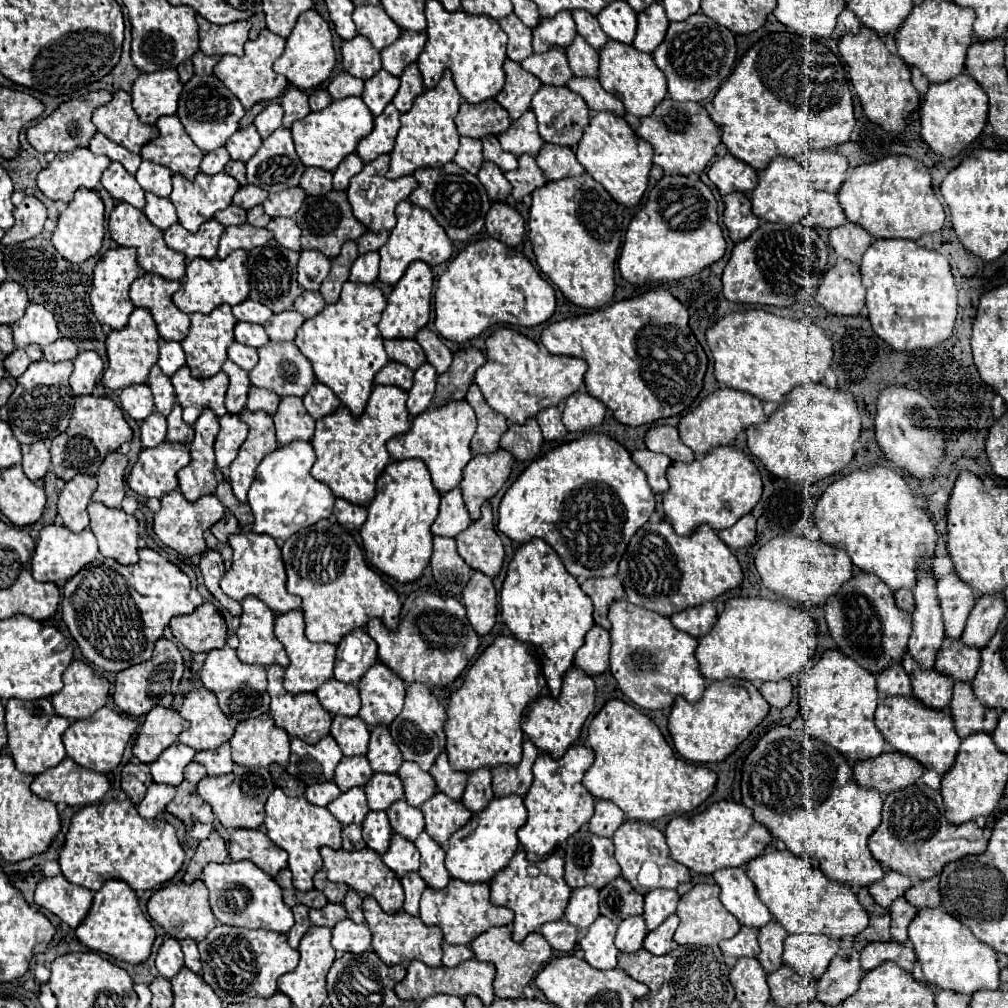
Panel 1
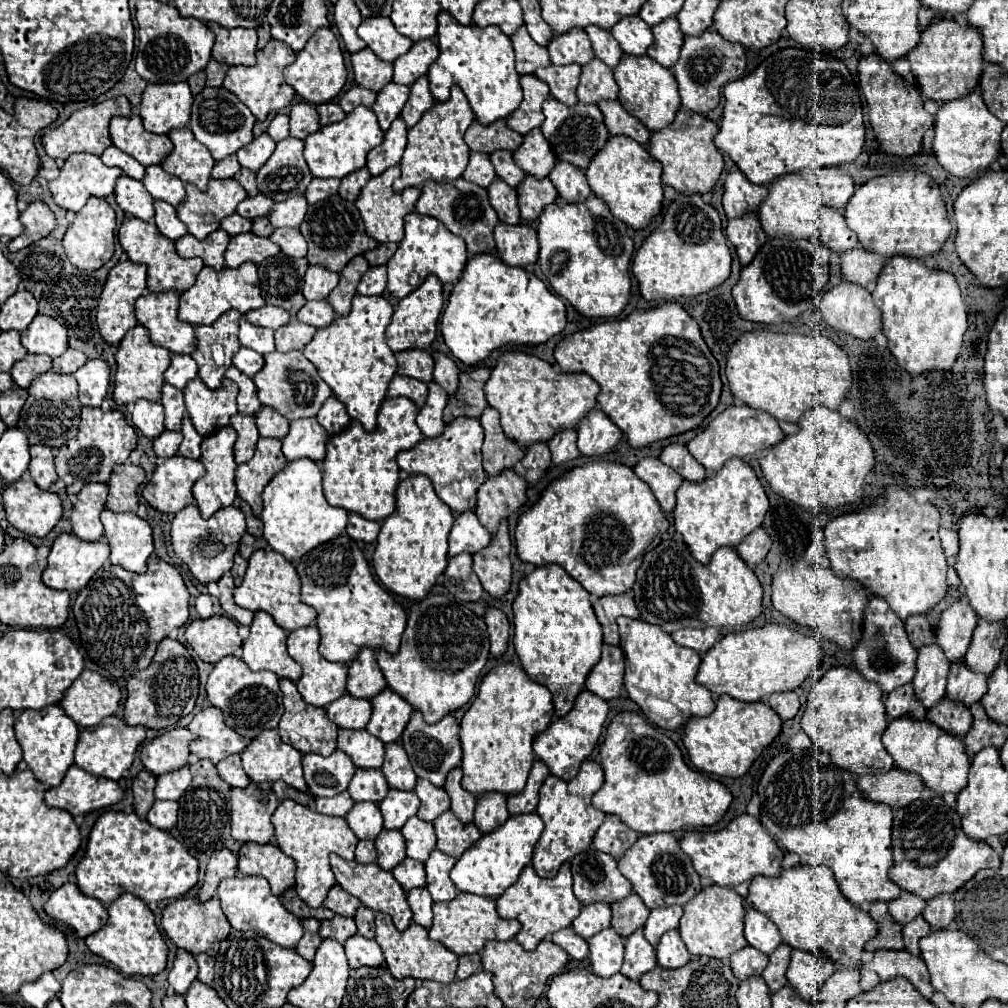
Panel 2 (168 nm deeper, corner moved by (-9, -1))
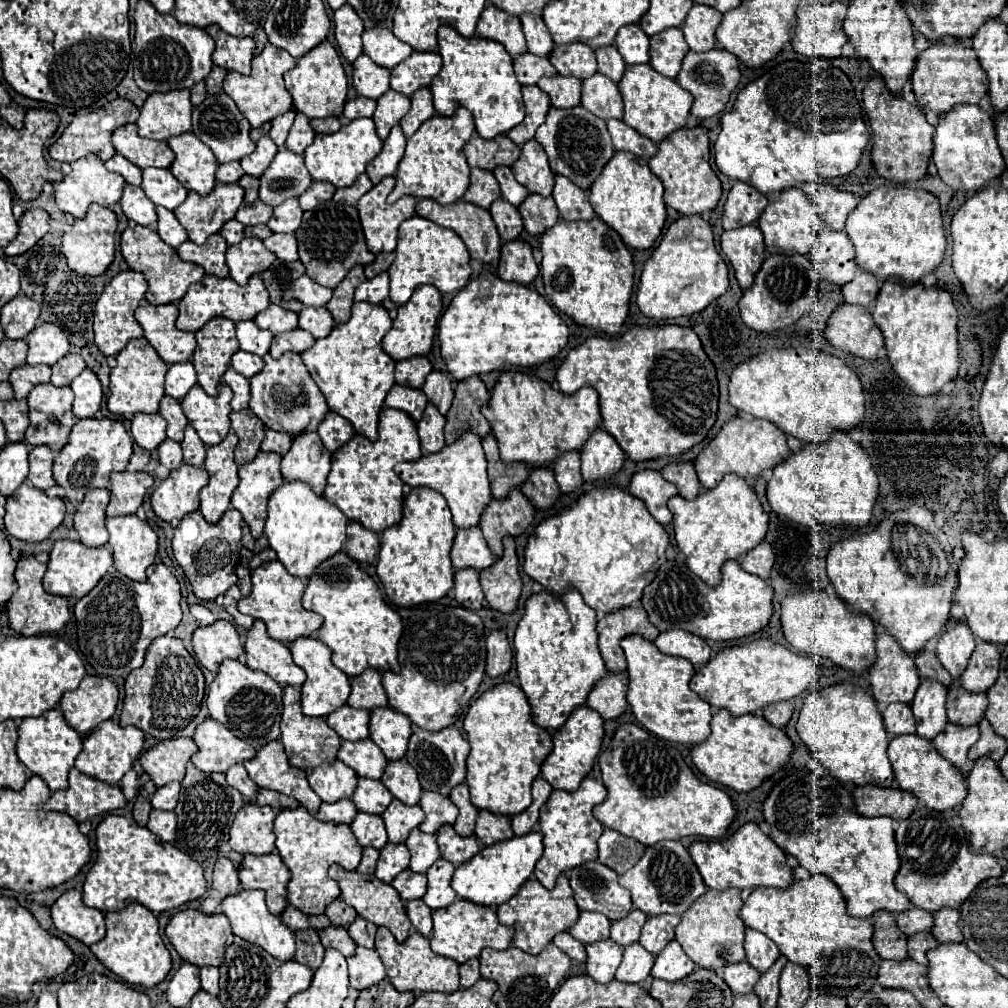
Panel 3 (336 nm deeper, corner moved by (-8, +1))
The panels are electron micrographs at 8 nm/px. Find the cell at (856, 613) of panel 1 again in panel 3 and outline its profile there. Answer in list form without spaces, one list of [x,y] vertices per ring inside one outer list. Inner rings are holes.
[[[877,631],[877,659],[869,667],[869,683],[879,703],[911,703],[919,685],[917,667],[901,645],[887,633]]]

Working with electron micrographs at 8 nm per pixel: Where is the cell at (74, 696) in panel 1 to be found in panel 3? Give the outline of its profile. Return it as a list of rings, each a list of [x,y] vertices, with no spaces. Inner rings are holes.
[[[87,675],[75,691],[61,697],[61,711],[67,723],[81,735],[93,731],[101,721],[111,719],[119,701],[117,685],[99,675]]]

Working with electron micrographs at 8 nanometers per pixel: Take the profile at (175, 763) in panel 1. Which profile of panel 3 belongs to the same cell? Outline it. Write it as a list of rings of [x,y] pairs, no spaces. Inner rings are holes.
[[[173,781],[169,785],[163,785],[163,787],[157,787],[157,791],[155,791],[153,799],[151,799],[151,805],[155,809],[165,809],[165,811],[175,809],[177,797],[179,797],[179,789],[181,789],[181,785],[177,781]]]

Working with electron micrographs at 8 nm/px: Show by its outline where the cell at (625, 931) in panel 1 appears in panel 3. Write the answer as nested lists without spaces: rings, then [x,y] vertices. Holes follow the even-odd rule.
[[[633,943],[623,949],[623,961],[615,973],[615,979],[625,983],[641,983],[651,975],[653,961],[653,953],[649,953],[641,943]]]

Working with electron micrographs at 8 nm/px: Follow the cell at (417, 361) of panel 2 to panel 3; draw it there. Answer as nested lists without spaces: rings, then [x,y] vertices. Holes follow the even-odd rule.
[[[415,355],[403,361],[397,361],[395,365],[395,381],[399,385],[409,385],[415,389],[421,389],[421,385],[425,383],[425,377],[431,371],[431,363],[427,357],[423,355]]]

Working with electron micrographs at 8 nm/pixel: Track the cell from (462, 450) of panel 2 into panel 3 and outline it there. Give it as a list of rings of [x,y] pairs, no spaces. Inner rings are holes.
[[[461,433],[461,437],[445,445],[437,453],[423,455],[417,461],[401,461],[395,465],[395,473],[407,483],[409,487],[429,487],[433,491],[439,491],[451,509],[455,527],[473,527],[479,523],[479,515],[491,499],[489,479],[487,479],[487,461],[481,447],[481,439],[473,433]]]

